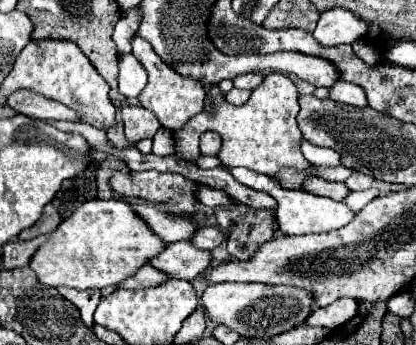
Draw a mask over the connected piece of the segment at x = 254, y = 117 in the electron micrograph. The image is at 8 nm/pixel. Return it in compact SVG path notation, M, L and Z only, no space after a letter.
M284 74L264 76L262 84L256 90L252 90L244 106L232 106L230 102L226 102L218 86L212 86L210 94L214 98L214 112L196 114L180 132L174 134L176 154L180 158L188 162L196 162L200 156L200 150L198 150L200 134L204 130L216 130L222 136L222 147L217 157L224 168L244 166L254 172L272 176L272 174L278 174L278 170L284 166L292 166L298 170L304 170L306 166L310 166L300 152L302 132L296 124L296 114L300 110L298 90L288 76Z

